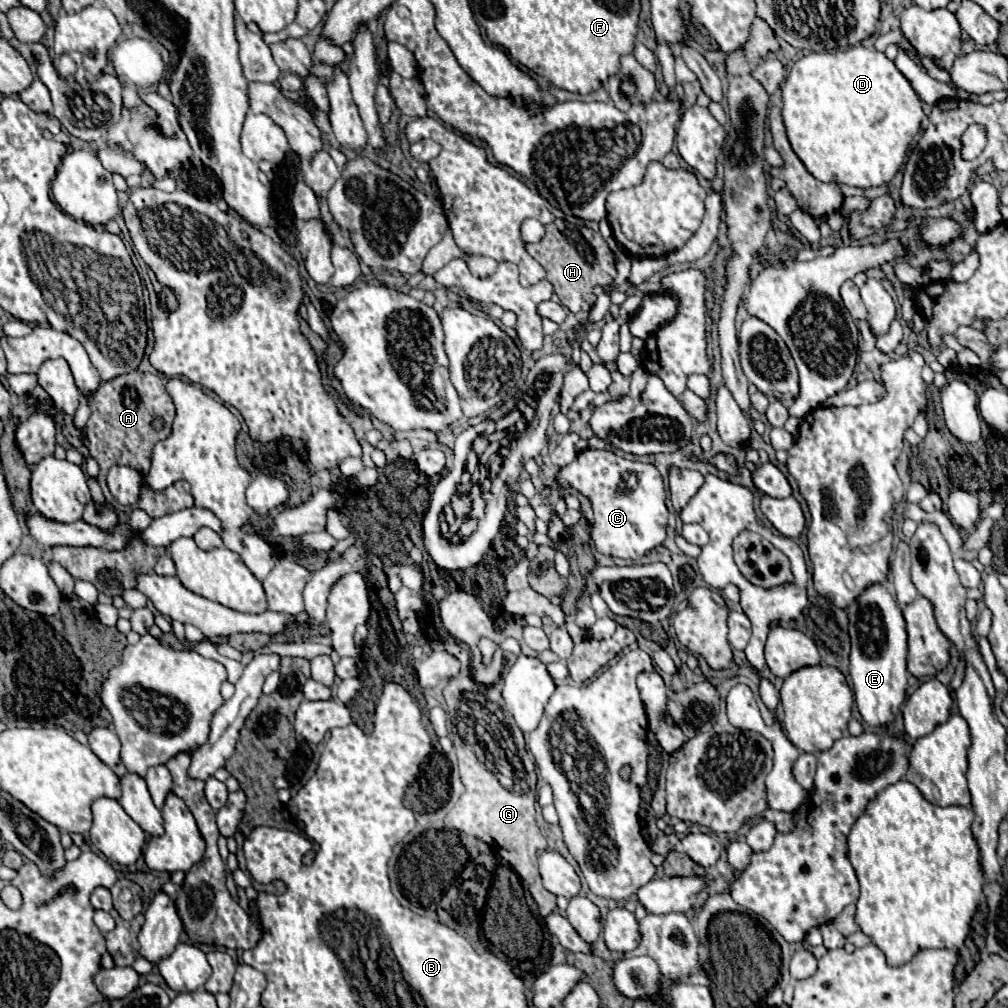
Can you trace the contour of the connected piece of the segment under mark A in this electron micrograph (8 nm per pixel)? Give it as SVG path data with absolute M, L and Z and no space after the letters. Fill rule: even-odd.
M130 370L122 376L116 376L108 382L104 382L90 398L90 420L86 424L86 440L92 442L88 444L92 456L100 462L100 474L98 474L98 482L106 494L106 500L110 504L116 506L118 512L130 512L126 510L124 506L118 506L110 494L108 494L108 488L106 488L106 478L102 474L106 474L106 470L110 466L116 466L116 464L126 464L126 466L132 466L136 470L148 470L148 458L150 458L150 452L152 452L152 446L164 438L170 436L172 432L172 422L174 422L174 416L176 416L176 410L174 410L174 402L170 398L170 394L166 392L166 386L164 386L164 380L162 376L158 374L152 374L152 372L140 372L140 370ZM94 402L100 402L100 412L98 408L92 408ZM154 416L162 416L166 426L164 430L156 432L152 430L150 422Z

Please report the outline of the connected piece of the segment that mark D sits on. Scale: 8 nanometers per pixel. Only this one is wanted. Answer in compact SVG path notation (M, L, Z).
M854 46L800 58L782 84L782 118L792 150L814 178L870 188L894 178L924 112L912 84L886 54Z

